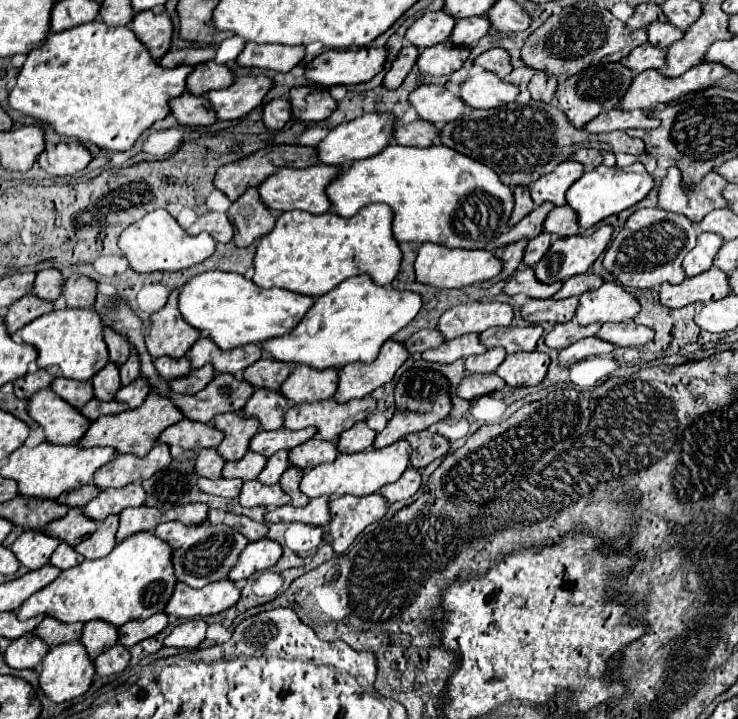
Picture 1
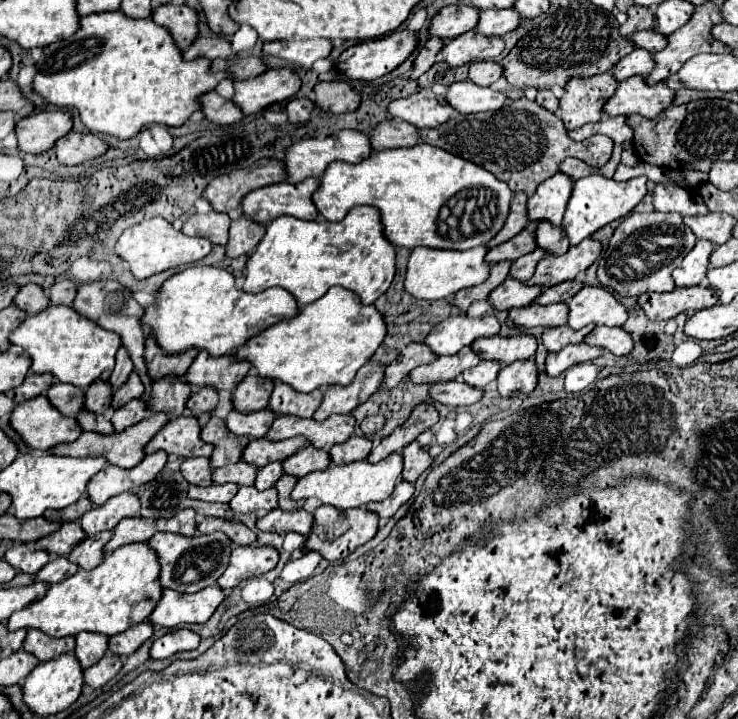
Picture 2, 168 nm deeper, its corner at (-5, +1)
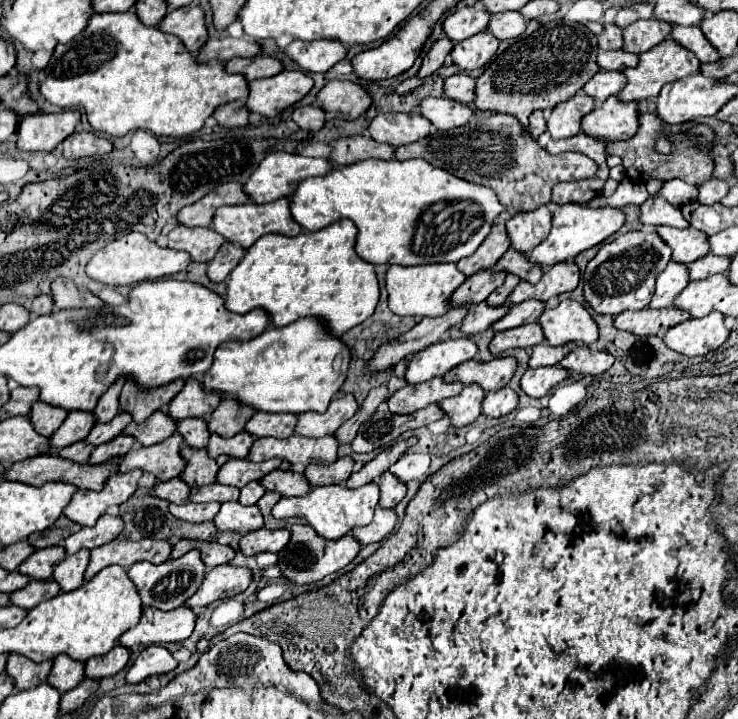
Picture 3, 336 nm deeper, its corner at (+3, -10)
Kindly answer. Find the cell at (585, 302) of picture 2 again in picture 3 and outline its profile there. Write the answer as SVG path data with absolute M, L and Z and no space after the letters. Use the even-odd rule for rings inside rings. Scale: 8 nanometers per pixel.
M563 300L557 308L545 310L537 322L551 346L563 346L567 342L583 342L591 346L599 336L589 310L573 300Z

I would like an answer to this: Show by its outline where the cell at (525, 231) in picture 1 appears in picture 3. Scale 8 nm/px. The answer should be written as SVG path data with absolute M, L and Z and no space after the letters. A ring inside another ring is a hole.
M481 270L475 276L467 278L457 292L449 298L449 306L467 306L467 304L479 304L487 300L487 296L497 290L505 280L505 272L493 272L493 270Z

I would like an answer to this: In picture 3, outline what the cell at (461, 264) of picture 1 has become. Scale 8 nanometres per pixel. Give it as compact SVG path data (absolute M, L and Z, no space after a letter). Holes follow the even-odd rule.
M429 264L429 266L389 266L387 276L389 308L397 316L429 316L437 318L447 312L449 296L465 282L465 276L455 268L455 264Z

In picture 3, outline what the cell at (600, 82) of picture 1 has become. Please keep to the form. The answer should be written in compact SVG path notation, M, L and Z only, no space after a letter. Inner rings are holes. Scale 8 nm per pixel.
M575 94L567 102L559 104L553 108L549 120L547 120L547 130L553 140L561 138L571 138L581 132L581 118L589 114L595 106L595 100L587 94Z

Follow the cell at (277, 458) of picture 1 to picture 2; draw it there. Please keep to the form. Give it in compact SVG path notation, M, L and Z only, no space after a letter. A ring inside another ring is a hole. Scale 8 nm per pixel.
M273 461L273 463L269 463L269 465L265 465L265 467L261 467L259 469L259 473L257 473L257 481L255 481L255 487L257 489L271 489L277 481L279 481L279 477L283 475L283 469L281 469L281 461Z

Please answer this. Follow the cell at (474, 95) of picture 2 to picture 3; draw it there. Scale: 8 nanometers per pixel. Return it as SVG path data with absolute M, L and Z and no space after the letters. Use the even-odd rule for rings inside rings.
M423 98L419 102L419 112L425 116L437 130L451 130L469 122L473 112L461 104L447 98Z

